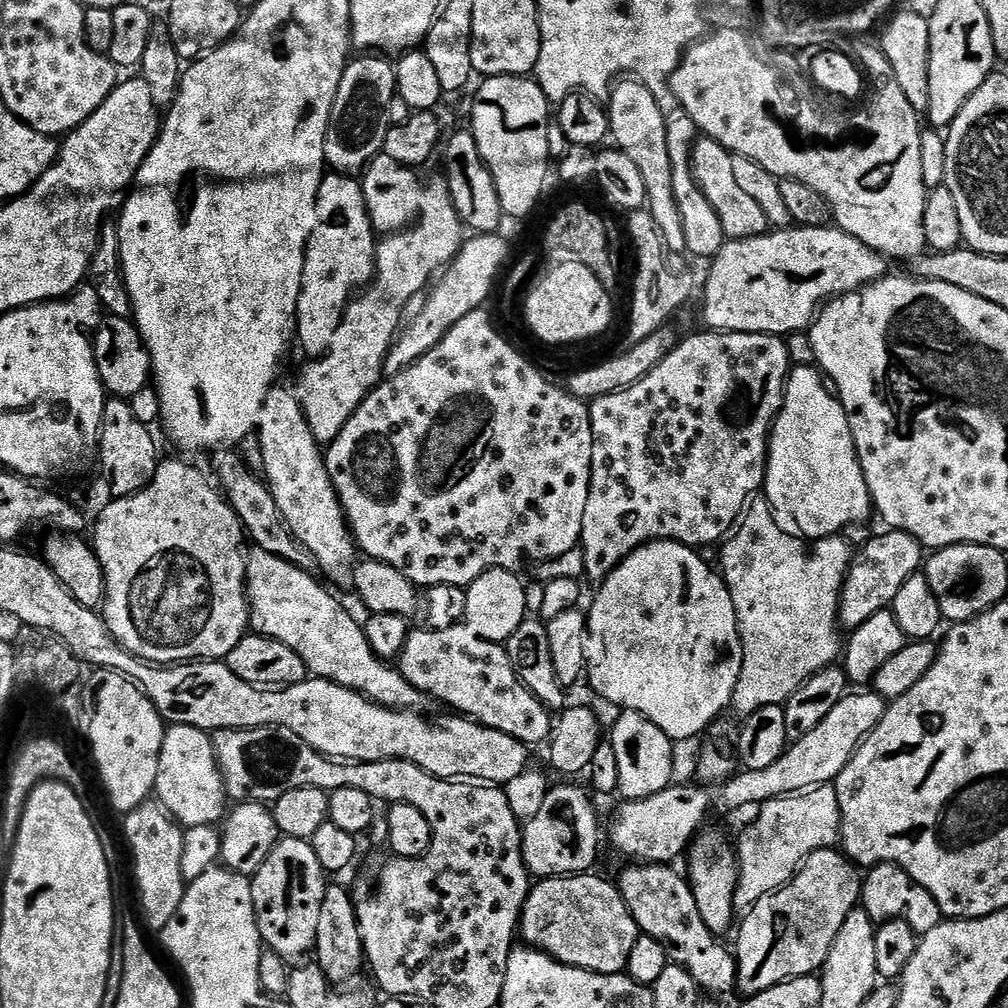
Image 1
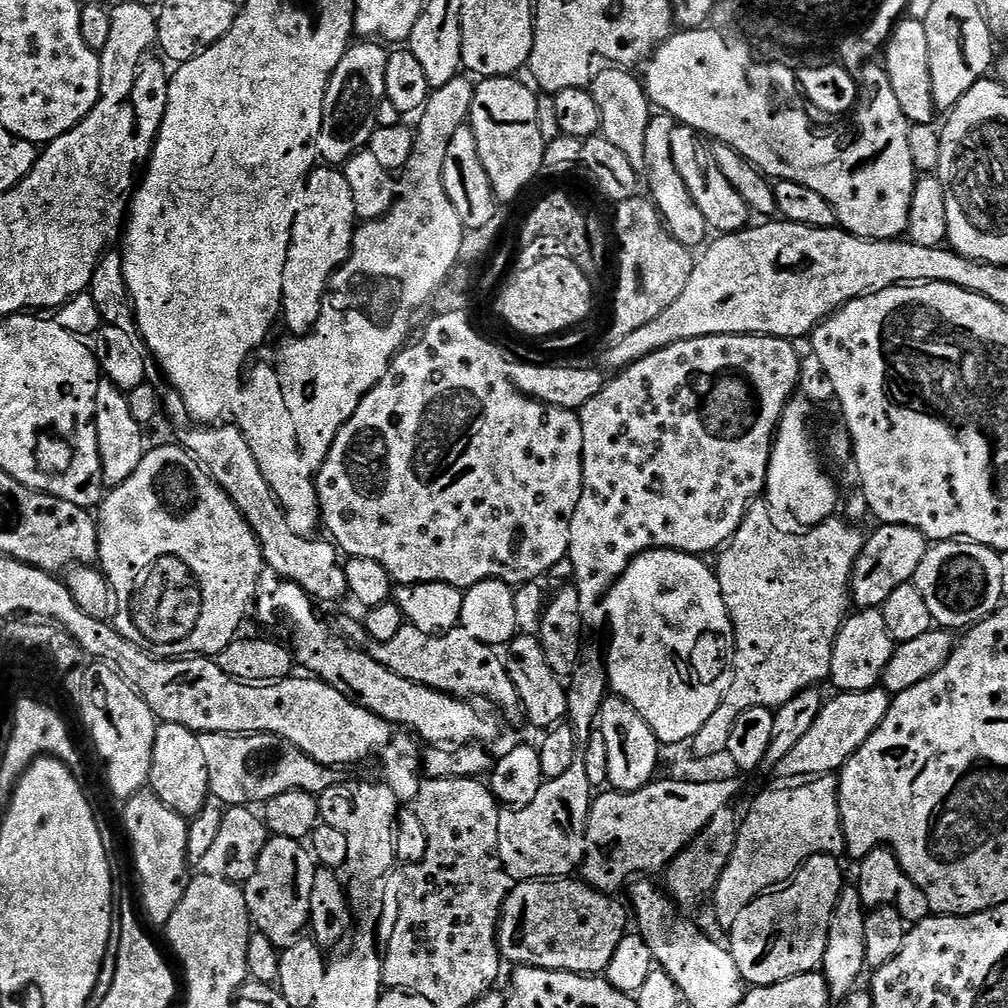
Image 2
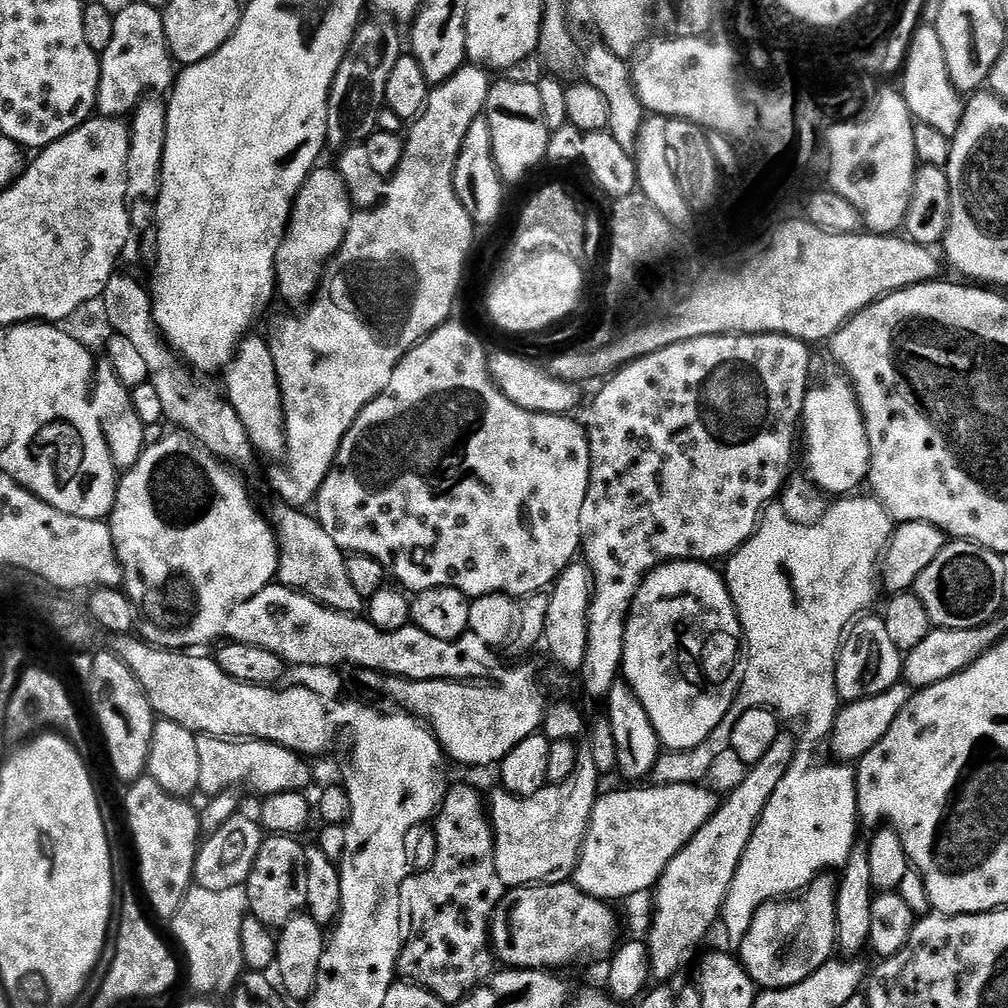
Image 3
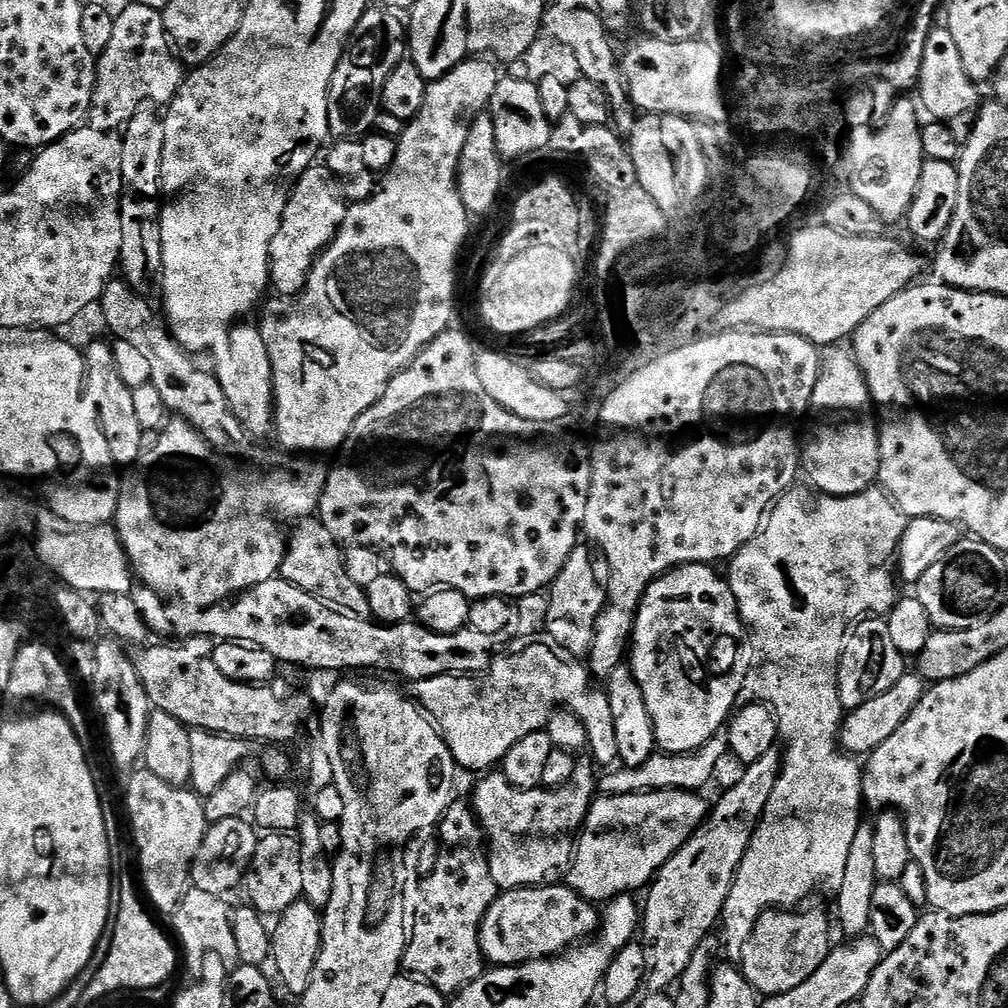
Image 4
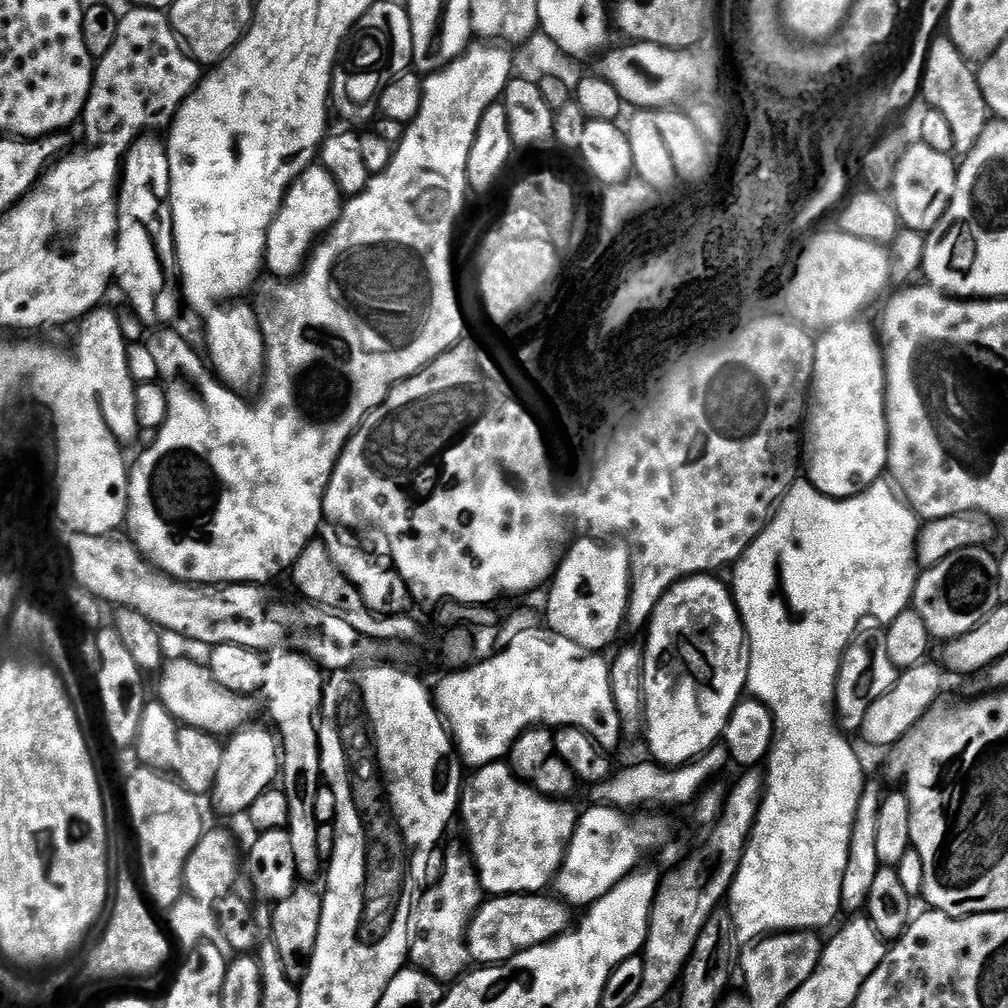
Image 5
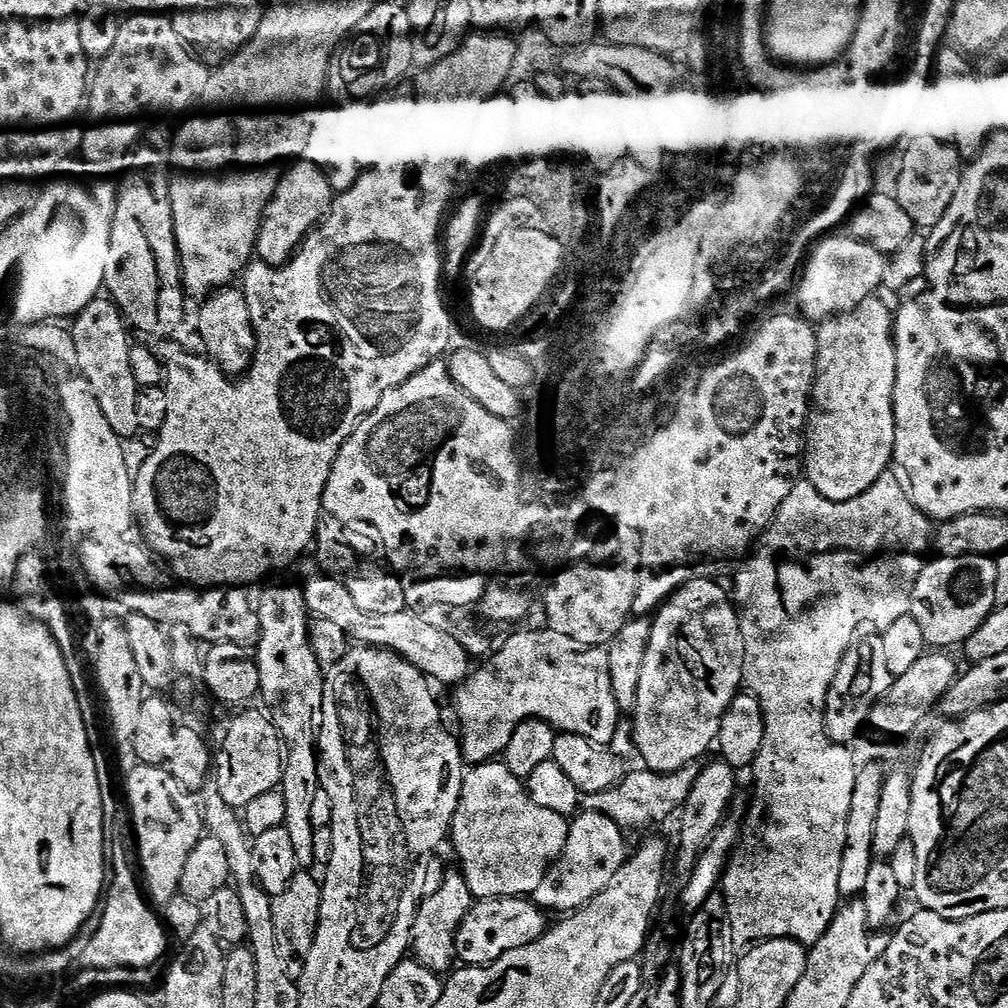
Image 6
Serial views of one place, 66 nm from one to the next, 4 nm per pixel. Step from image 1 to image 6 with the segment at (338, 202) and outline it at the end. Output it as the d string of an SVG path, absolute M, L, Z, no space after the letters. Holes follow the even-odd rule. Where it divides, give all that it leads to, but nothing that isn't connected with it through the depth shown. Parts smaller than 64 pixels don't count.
M296 162L289 168L292 169L280 177L280 184L268 203L267 213L260 221L260 233L256 239L255 255L261 263L275 268L284 267L292 259L296 249L304 243L304 237L328 215L334 199L323 170L307 162Z

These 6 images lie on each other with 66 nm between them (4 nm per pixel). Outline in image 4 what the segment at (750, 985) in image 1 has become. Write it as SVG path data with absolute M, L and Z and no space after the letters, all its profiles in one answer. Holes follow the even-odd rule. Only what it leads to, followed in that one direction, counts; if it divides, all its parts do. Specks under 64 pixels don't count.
M807 908L763 912L752 927L750 938L743 941L738 964L761 997L777 996L802 986L828 957L828 916L820 908Z

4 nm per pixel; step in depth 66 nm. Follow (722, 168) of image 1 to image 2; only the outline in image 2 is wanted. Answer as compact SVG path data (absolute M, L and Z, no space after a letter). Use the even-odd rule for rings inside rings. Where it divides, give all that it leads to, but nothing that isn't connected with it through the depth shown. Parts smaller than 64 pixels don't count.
M678 124L672 128L670 144L676 169L686 182L695 205L706 218L709 229L721 235L728 235L747 227L751 221L749 218L752 218L752 211L720 170L712 152L711 139L692 127Z

